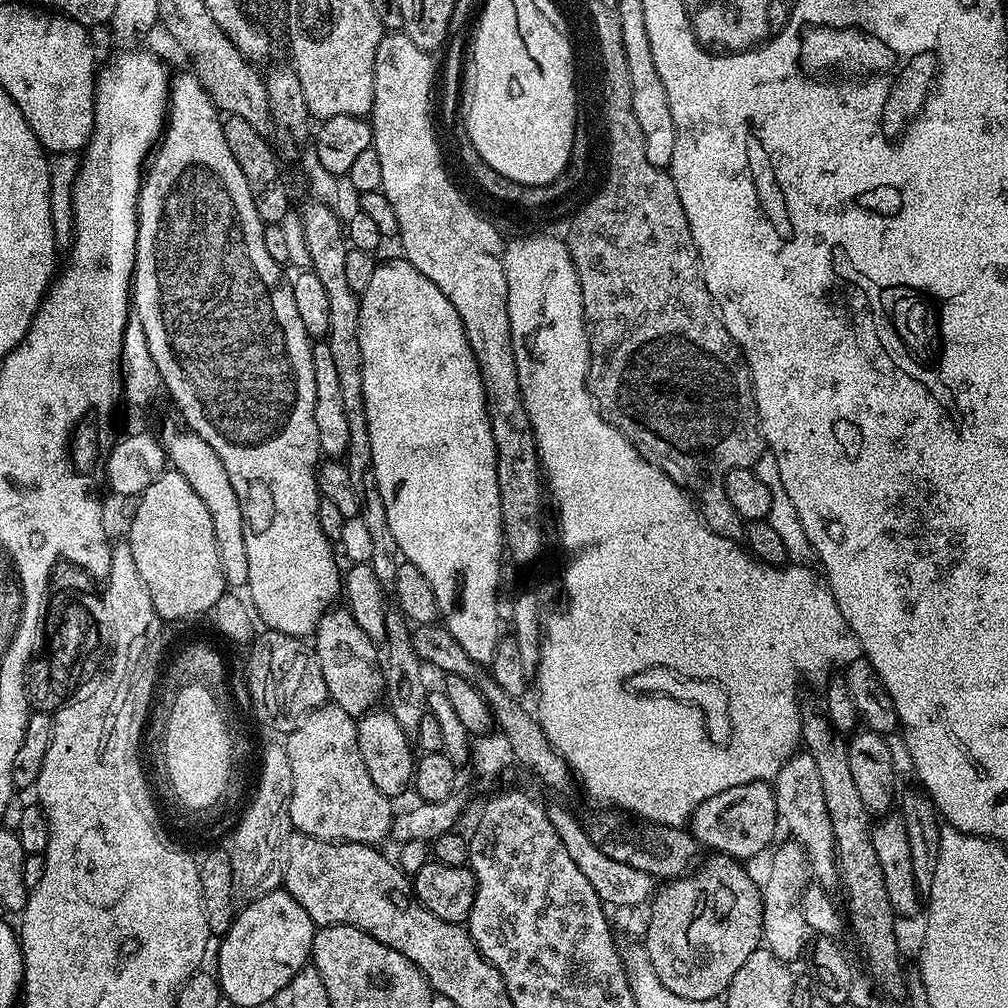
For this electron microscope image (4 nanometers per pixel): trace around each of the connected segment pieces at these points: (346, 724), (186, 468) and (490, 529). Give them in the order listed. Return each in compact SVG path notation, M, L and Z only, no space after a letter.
M329 702L308 713L300 721L296 736L292 736L288 752L292 752L292 768L296 768L296 784L290 798L290 818L295 831L319 840L334 840L338 844L354 842L380 846L384 839L387 841L391 837L393 801L384 796L382 790L374 786L370 774L366 774L366 762L362 762L362 754L358 750L356 720L346 714L346 710Z
M181 430L166 440L167 463L175 472L182 474L186 482L190 482L194 494L202 498L206 510L210 510L210 522L214 522L214 542L218 542L218 563L222 565L222 578L225 585L232 590L247 589L250 578L250 565L246 558L246 537L242 531L242 506L238 502L238 494L234 494L234 486L230 486L230 477L226 475L226 466L222 466L222 458L198 438L198 434Z
M397 258L397 260L388 260L377 263L376 269L370 277L364 292L359 293L360 309L358 310L358 350L362 350L362 398L364 399L364 413L366 414L366 426L370 430L370 454L374 454L374 478L378 478L378 494L382 494L382 506L386 506L386 519L390 522L391 533L394 534L394 541L397 542L399 555L405 561L414 566L418 566L418 570L422 570L422 574L426 574L426 582L430 582L430 590L434 590L434 598L438 602L438 610L440 611L439 619L442 621L443 627L447 628L450 634L454 634L454 642L458 642L458 646L462 646L462 650L466 650L466 654L470 654L470 658L474 658L476 664L485 666L491 665L494 658L494 650L498 646L498 642L502 638L502 621L498 618L498 602L496 601L496 591L498 590L498 582L500 581L500 565L502 563L502 553L504 547L504 531L502 530L502 506L500 505L500 495L498 494L498 470L496 469L496 451L494 450L494 434L490 434L490 418L486 410L486 394L482 390L482 374L478 374L478 362L474 358L474 350L470 350L470 342L466 342L466 330L462 330L462 318L458 318L458 310L454 310L454 306L450 306L450 298L446 298L446 294L442 294L442 290L438 290L438 286L434 286L434 282L430 282L430 278L426 278L426 274L422 274L422 270L418 270L410 261Z

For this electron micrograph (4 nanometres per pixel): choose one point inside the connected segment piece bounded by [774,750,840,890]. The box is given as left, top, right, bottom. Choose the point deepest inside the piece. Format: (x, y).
(800, 805)

